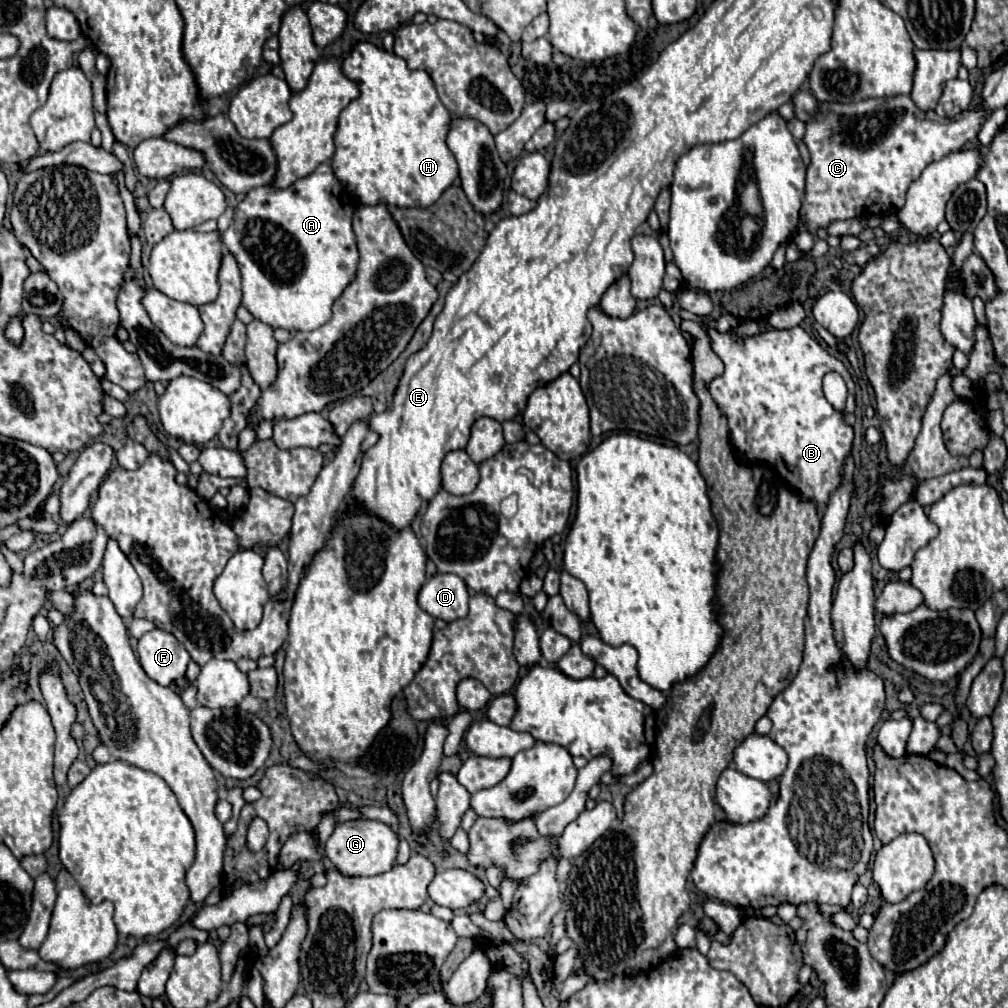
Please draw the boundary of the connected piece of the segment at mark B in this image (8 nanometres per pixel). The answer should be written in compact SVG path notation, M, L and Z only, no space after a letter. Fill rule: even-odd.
M800 326L788 328L788 330L764 330L756 336L736 336L734 330L718 332L708 330L712 350L720 360L724 362L722 376L714 378L708 386L714 402L728 418L728 440L736 452L736 456L744 464L756 464L766 462L774 466L774 470L780 474L780 478L786 482L786 486L796 492L802 500L814 502L818 510L822 510L830 494L840 486L842 482L842 470L844 460L850 456L852 442L854 442L854 428L844 424L842 412L836 412L830 402L822 394L822 378L826 372L836 370L848 384L848 400L844 412L854 412L856 408L856 396L854 396L854 382L846 366L830 356L810 334L806 334Z

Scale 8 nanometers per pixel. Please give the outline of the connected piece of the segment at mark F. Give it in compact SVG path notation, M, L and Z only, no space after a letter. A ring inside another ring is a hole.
M160 628L146 632L138 640L138 658L144 672L162 686L170 686L182 678L190 662L186 648L170 632Z

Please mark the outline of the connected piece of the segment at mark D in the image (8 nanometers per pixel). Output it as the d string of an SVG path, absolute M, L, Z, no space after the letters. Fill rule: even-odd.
M436 574L420 588L418 604L430 616L452 622L468 614L468 588L460 576Z

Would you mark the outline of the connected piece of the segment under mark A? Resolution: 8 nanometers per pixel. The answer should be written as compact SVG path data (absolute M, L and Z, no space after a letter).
M320 164L310 176L296 180L284 190L254 188L238 204L234 222L224 232L224 246L234 254L242 274L242 306L260 322L288 332L314 330L332 316L332 304L352 282L358 266L356 238L352 232L354 202L336 180L330 164Z

